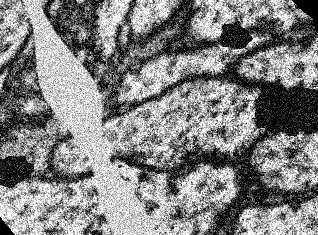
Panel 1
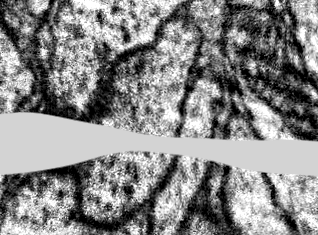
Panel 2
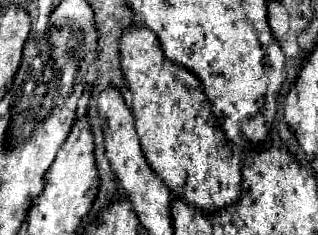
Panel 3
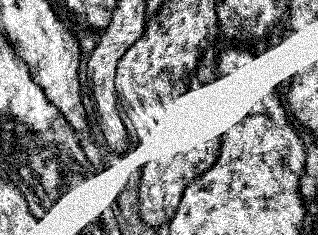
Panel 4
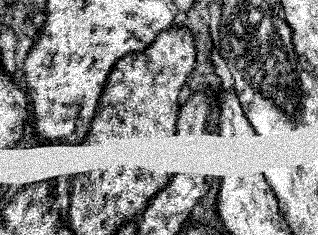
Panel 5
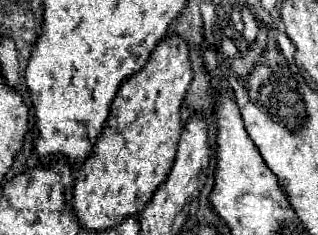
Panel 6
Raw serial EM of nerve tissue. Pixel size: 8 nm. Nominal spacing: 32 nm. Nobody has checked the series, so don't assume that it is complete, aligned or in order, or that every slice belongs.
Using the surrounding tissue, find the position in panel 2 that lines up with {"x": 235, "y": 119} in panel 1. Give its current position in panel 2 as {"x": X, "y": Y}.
{"x": 111, "y": 177}

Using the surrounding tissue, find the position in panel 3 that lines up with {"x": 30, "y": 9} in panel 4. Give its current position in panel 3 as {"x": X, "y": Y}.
{"x": 59, "y": 232}

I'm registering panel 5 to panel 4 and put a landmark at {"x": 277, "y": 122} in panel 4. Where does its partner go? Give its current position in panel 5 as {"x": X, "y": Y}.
{"x": 44, "y": 91}

